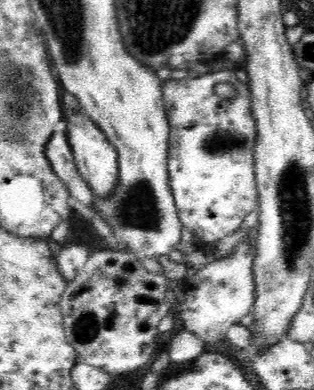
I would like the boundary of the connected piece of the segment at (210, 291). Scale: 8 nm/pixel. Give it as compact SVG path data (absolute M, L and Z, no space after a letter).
M253 228L245 239L236 245L231 255L199 267L193 280L185 281L182 287L185 299L178 308L180 326L203 339L207 346L205 349L215 351L226 341L229 328L239 323L253 309L256 298L253 273L255 233L256 230Z

